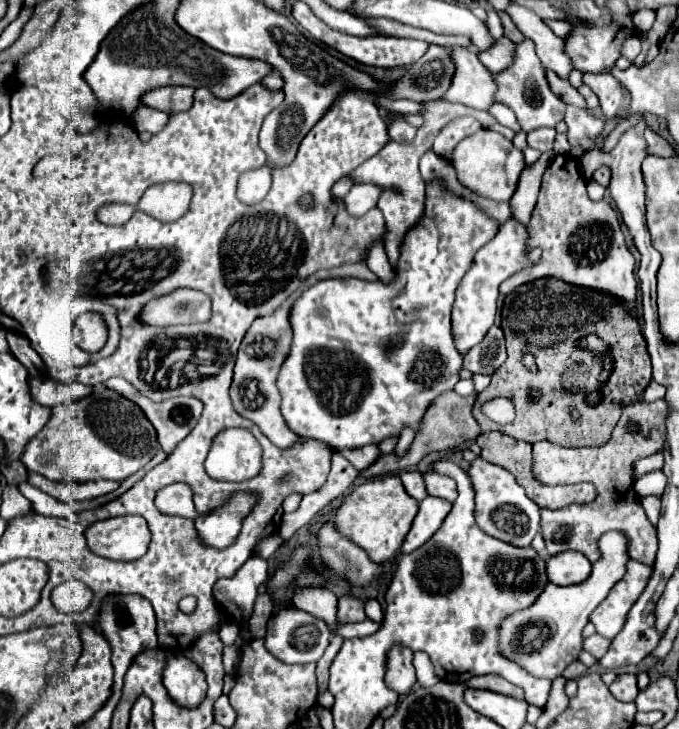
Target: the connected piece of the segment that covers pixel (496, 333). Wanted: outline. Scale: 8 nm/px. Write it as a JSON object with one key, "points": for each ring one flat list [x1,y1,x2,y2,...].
{"points":[[493,326,487,332,487,336,483,338,483,342,473,346,465,354,463,368,471,370,473,374,489,374,491,376,495,370,499,370,503,366,505,360,507,360,507,352,505,352,503,332,499,326]]}

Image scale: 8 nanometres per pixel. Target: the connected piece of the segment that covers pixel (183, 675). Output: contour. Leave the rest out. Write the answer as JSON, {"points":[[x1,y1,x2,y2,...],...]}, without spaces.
{"points":[[183,654,168,658,165,670,163,670,163,684,169,696,179,706,185,706,185,708,199,706,207,690,205,674,201,674,199,666]]}

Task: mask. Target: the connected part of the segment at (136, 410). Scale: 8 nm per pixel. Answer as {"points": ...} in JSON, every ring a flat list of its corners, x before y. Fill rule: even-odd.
{"points":[[101,388,101,390,93,390,83,400,65,402,65,404,51,408,51,416,47,424,43,426,43,430,35,438,31,438,27,446,23,448,21,462,25,464,29,472,41,474,55,482,67,482,67,480,89,482,89,480,99,480,99,478,123,482,125,478,141,470,155,456,157,452,155,434,157,432,153,430,153,426,149,426,149,420,145,418,145,414,141,414,141,408,137,404,123,398,115,390]]}

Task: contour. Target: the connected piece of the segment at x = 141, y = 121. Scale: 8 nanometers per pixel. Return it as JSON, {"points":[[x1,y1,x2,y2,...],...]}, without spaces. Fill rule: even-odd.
{"points":[[149,106,137,108,132,116,133,127,139,133,149,132,149,134,157,134,167,124,167,120,169,120,169,116,165,112,153,110]]}

